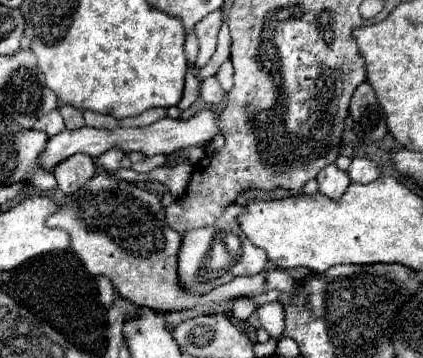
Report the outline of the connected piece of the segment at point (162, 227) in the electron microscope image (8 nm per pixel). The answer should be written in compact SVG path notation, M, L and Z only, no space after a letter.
M95 174L93 180L77 190L47 222L53 228L57 226L69 232L71 248L93 276L107 276L123 298L159 312L199 308L205 314L213 314L223 302L239 296L255 296L257 304L267 304L279 300L281 292L293 292L293 288L299 286L285 270L269 270L255 276L239 276L229 284L213 288L205 296L181 292L181 286L177 284L177 250L181 246L181 234L169 228L161 198L107 174Z

